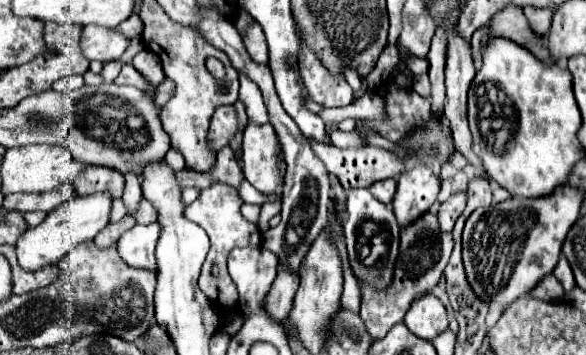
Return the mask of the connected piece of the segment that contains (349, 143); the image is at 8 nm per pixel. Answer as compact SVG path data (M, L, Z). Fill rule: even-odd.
M334 129L330 133L330 139L332 139L332 145L336 145L340 149L344 149L344 147L364 147L364 143L358 137L358 133L344 133L344 131Z

